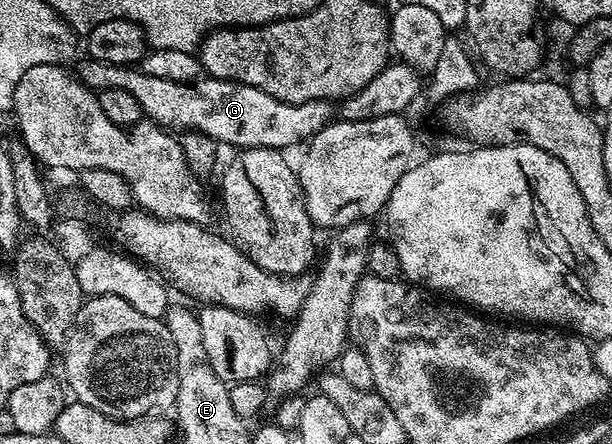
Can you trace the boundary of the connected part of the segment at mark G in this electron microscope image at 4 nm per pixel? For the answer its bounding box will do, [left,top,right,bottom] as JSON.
[77,59,333,151]

